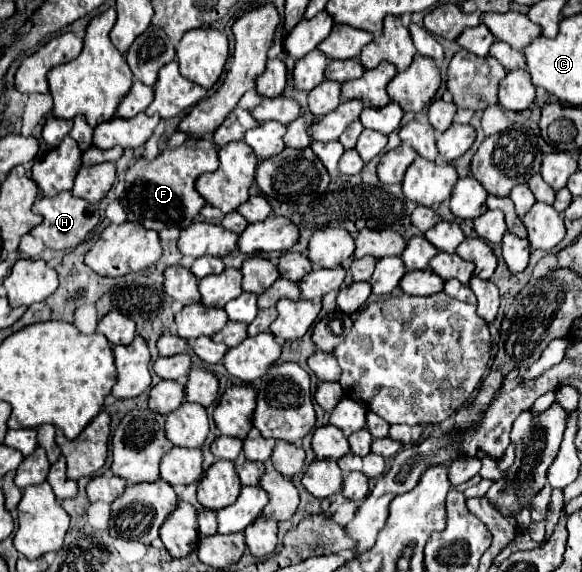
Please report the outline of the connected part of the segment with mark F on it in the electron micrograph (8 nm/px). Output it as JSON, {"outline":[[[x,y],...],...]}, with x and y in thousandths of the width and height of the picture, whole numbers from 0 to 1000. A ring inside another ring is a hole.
{"outline":[[[340,243],[330,250],[333,253],[326,257],[333,260],[323,260],[320,253],[292,264],[285,260],[265,281],[237,278],[216,299],[216,369],[223,386],[237,386],[251,400],[265,404],[278,404],[285,397],[316,400],[333,386],[333,379],[354,358],[333,320],[347,302],[368,299],[378,285],[375,267],[357,243]]]}

